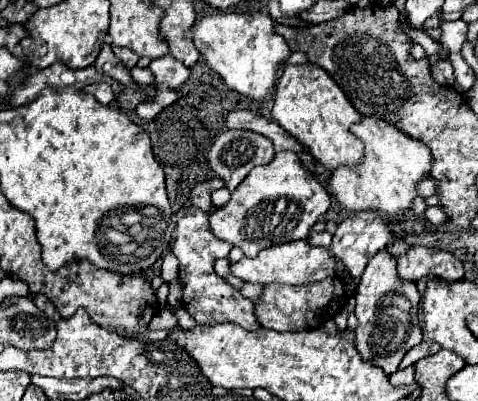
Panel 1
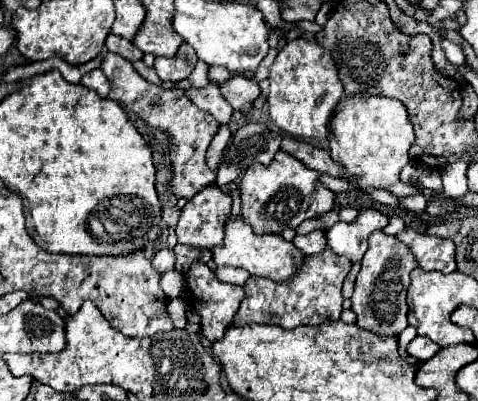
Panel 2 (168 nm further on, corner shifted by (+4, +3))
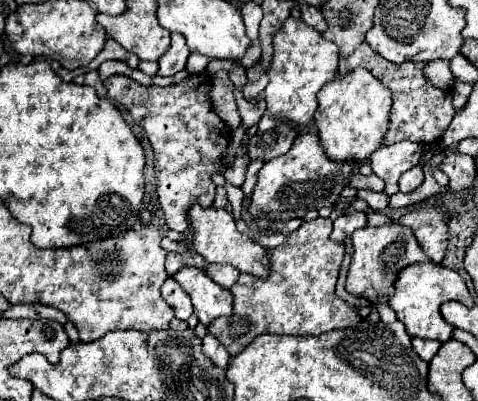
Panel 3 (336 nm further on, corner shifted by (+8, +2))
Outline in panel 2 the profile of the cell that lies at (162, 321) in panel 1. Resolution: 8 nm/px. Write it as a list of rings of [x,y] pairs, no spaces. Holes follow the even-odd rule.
[[[176,297],[176,299],[170,299],[168,301],[168,317],[172,319],[174,327],[184,327],[186,325],[186,301],[182,297]]]

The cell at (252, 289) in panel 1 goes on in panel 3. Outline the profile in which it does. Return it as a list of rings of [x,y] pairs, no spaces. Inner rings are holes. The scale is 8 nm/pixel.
[[[206,264],[204,274],[210,276],[222,288],[230,288],[234,284],[234,280],[240,276],[240,270],[236,270],[232,266],[226,266],[226,264],[224,266],[222,264]]]

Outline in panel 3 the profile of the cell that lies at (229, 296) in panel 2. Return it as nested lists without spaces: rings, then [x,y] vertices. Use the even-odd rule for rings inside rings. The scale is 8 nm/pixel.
[[[182,268],[172,276],[184,292],[190,296],[194,314],[198,320],[208,326],[218,316],[232,314],[232,294],[230,290],[218,286],[214,280],[204,276],[200,268]]]

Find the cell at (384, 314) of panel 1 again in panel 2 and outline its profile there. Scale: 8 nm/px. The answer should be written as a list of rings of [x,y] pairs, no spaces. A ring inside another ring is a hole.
[[[374,231],[368,237],[368,243],[370,247],[362,259],[362,267],[356,277],[356,287],[352,295],[352,311],[358,315],[356,325],[360,329],[376,333],[380,339],[398,337],[408,327],[406,291],[410,287],[410,271],[416,267],[416,261],[404,247],[404,243],[382,231]]]

